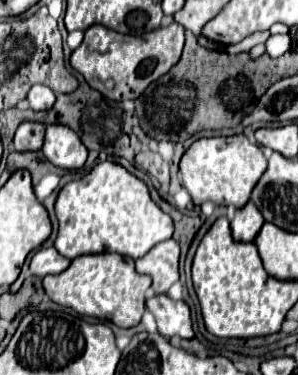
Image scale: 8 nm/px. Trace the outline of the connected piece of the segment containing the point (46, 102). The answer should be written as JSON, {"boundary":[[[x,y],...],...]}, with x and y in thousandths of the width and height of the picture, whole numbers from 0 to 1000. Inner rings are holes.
{"boundary":[[[117,224],[97,251],[91,251],[91,267],[97,267],[97,283],[111,293],[164,293],[178,277],[185,277],[185,251],[164,229],[144,229],[144,224]]]}

